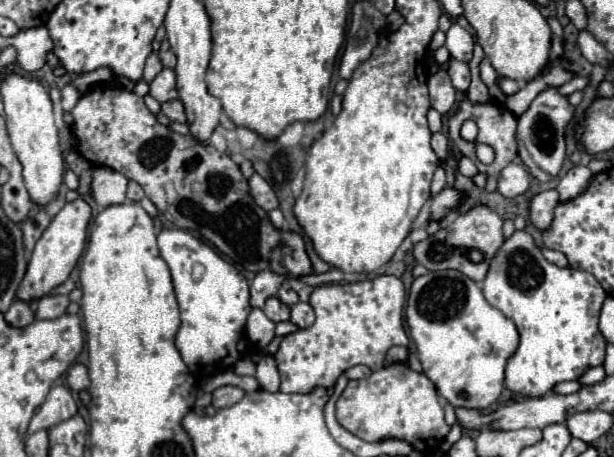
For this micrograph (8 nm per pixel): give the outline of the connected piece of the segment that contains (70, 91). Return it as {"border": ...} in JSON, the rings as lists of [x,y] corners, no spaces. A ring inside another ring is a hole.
{"border":[[[68,84],[68,86],[64,86],[62,88],[62,106],[64,106],[64,110],[72,110],[74,106],[76,106],[76,102],[80,100],[80,92],[78,92],[78,88],[74,88],[72,84]]]}

